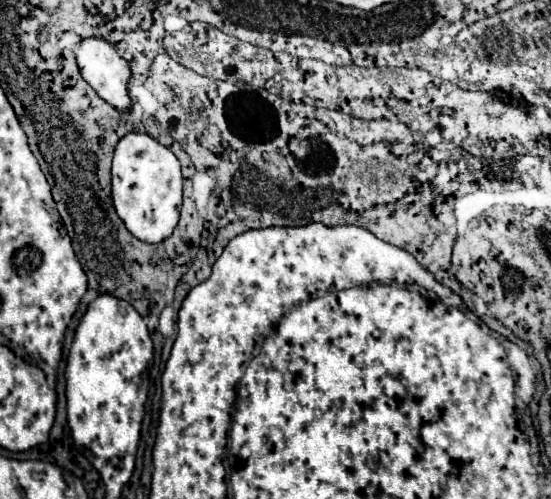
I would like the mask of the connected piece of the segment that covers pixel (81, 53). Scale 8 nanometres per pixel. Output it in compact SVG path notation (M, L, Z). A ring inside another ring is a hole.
M86 37L80 41L78 51L76 51L76 63L80 69L82 79L102 97L106 103L110 103L118 111L130 111L132 109L132 99L128 95L128 83L132 79L132 71L128 61L118 53L114 43L108 43L102 37Z

